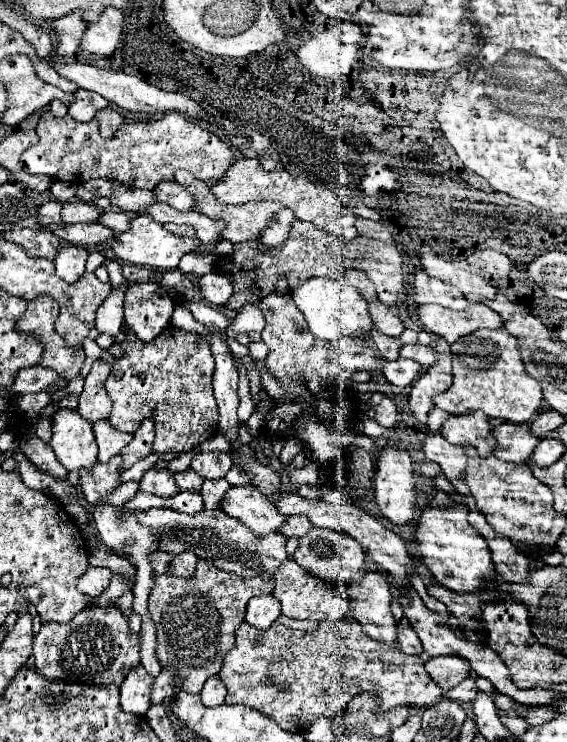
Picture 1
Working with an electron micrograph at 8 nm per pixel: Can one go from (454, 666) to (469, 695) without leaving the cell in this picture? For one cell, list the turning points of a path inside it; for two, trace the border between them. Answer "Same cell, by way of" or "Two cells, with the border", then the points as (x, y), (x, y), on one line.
Two cells, with the border (442, 692), (447, 692), (449, 689), (455, 688), (457, 685), (459, 685), (461, 681), (470, 678)

